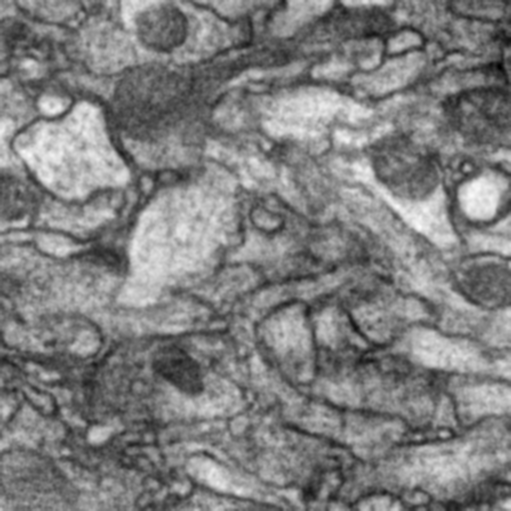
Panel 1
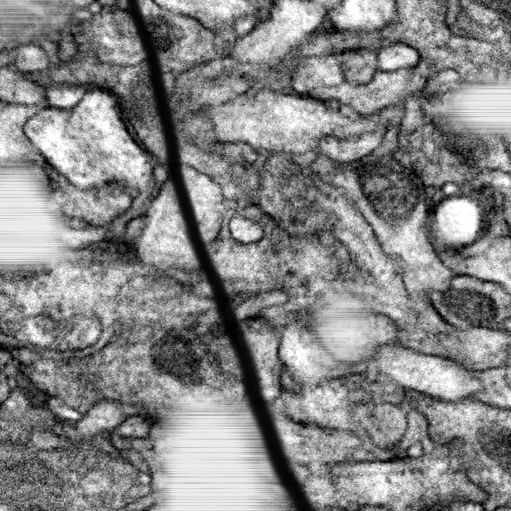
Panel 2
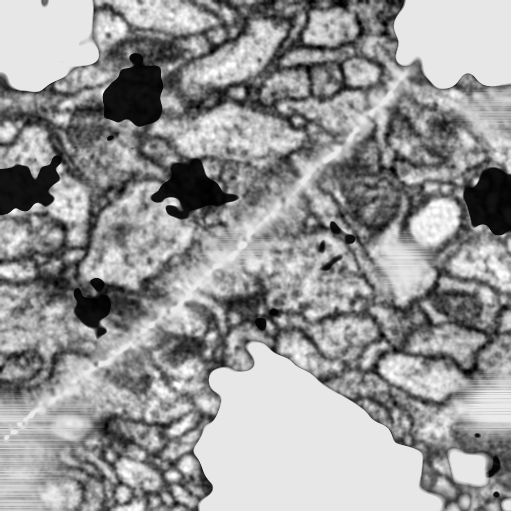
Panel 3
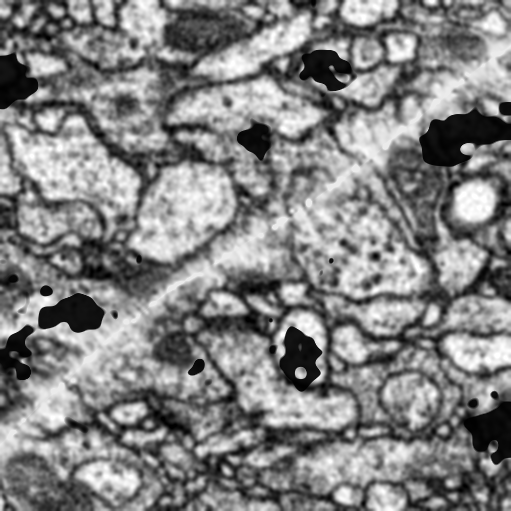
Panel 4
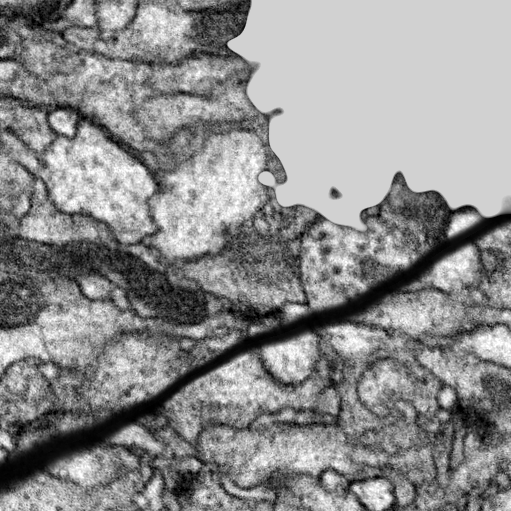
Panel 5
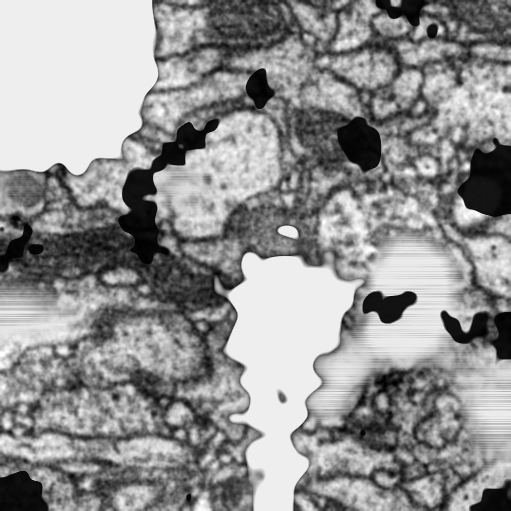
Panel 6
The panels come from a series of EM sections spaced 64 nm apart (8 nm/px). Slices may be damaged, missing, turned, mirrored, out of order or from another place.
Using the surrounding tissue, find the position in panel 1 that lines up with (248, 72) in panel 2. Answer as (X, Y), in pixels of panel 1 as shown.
(265, 60)

